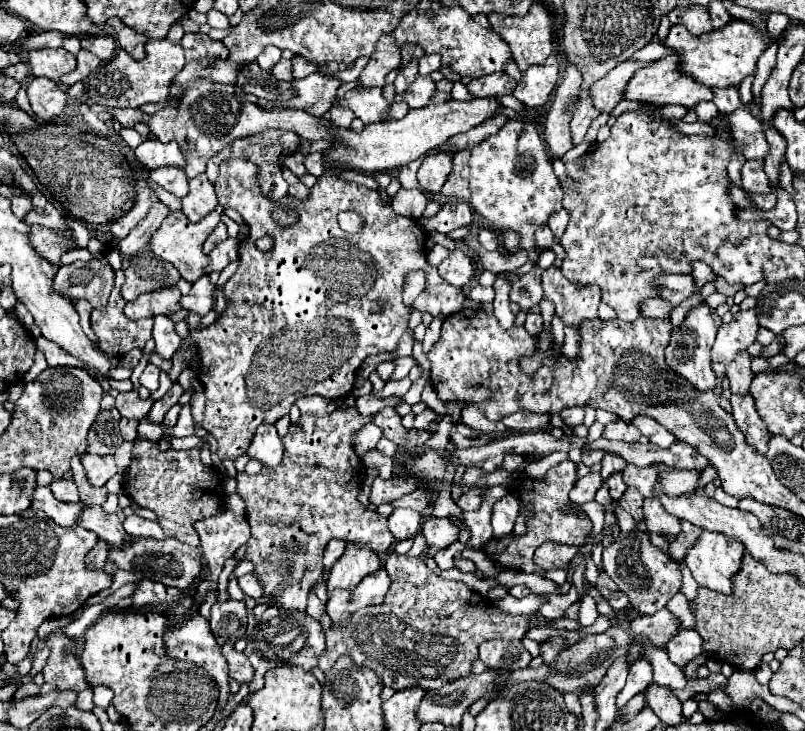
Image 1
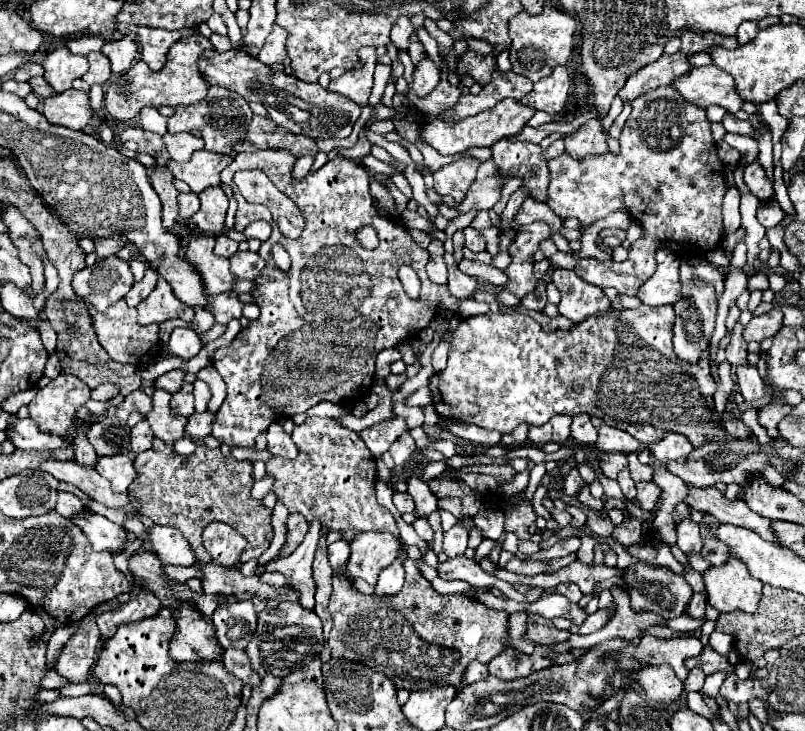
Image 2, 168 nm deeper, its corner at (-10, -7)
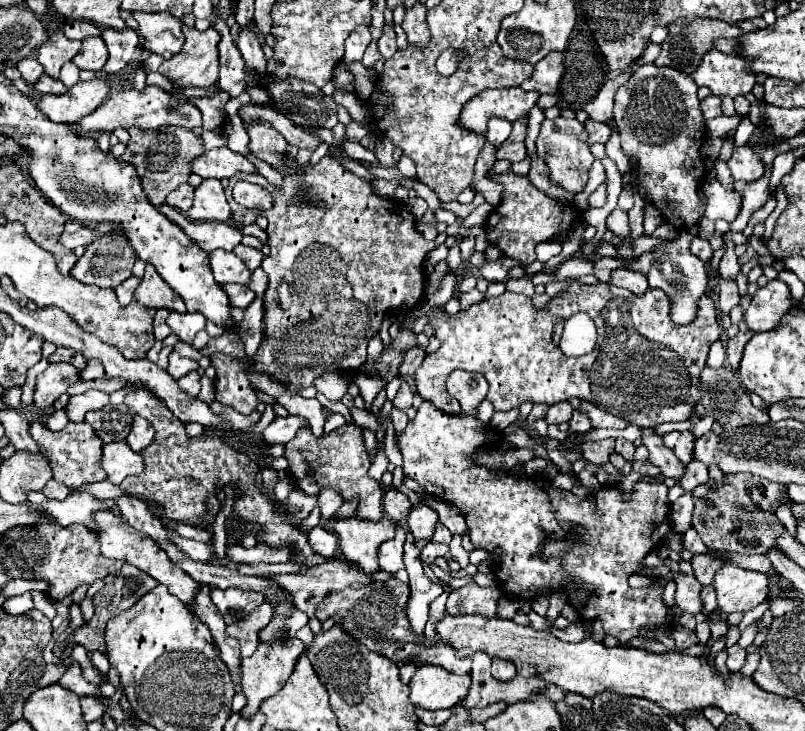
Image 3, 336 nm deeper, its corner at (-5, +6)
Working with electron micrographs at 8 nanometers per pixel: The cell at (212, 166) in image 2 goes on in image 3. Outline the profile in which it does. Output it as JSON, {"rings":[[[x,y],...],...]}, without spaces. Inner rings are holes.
{"rings":[[[219,147],[207,153],[207,157],[197,157],[191,163],[193,173],[201,175],[203,179],[229,179],[235,173],[259,173],[259,169],[241,153],[233,153],[229,147]]]}

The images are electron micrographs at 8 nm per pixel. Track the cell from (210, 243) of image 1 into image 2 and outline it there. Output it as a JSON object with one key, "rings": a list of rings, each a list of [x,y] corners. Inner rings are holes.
{"rings":[[[220,234],[220,236],[216,238],[216,248],[214,248],[214,252],[216,252],[218,256],[228,258],[228,256],[232,256],[236,250],[238,250],[238,242],[234,242],[232,238],[228,238],[226,234]]]}

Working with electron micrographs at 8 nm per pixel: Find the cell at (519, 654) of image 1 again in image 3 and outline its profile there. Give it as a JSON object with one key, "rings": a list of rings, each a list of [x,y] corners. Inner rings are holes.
{"rings":[[[493,659],[493,667],[491,667],[491,675],[497,681],[511,681],[511,677],[517,675],[515,665],[511,661],[495,661]]]}

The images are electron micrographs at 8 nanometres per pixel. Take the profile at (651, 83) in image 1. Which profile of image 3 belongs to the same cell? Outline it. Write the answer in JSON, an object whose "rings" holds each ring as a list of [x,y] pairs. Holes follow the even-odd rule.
{"rings":[[[717,49],[707,53],[703,65],[691,75],[697,87],[709,87],[713,95],[745,95],[755,85],[751,61],[733,53],[725,55]]]}

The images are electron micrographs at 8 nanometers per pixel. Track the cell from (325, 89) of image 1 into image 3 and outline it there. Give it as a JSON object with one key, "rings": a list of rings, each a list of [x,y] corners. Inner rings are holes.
{"rings":[[[361,25],[357,31],[353,31],[347,41],[345,41],[345,57],[343,61],[345,63],[351,63],[351,61],[361,61],[367,45],[371,43],[371,33],[369,33],[369,27],[367,25]]]}

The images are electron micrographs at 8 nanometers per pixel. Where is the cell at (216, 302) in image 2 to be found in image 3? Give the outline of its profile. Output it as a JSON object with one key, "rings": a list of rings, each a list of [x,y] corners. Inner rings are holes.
{"rings":[[[227,283],[227,285],[223,285],[223,289],[227,291],[229,301],[231,301],[233,307],[247,308],[253,303],[253,299],[255,299],[255,293],[249,287],[245,287],[245,285]]]}

